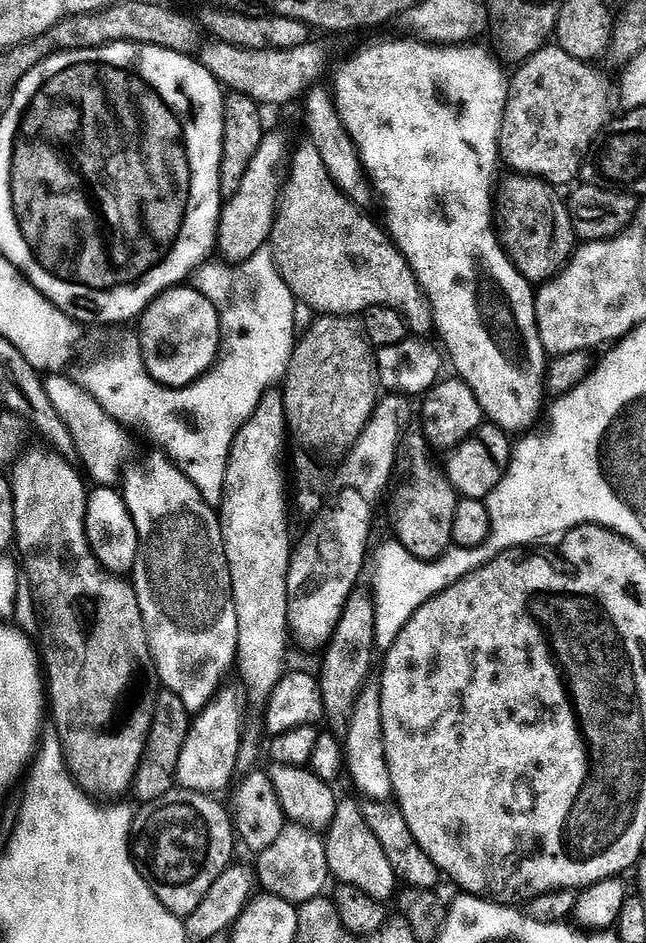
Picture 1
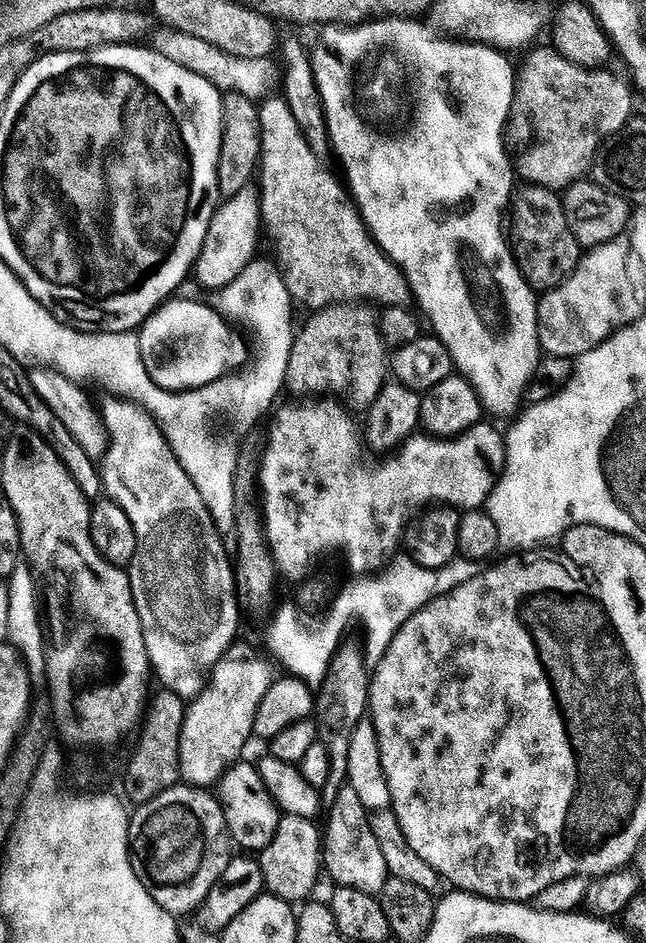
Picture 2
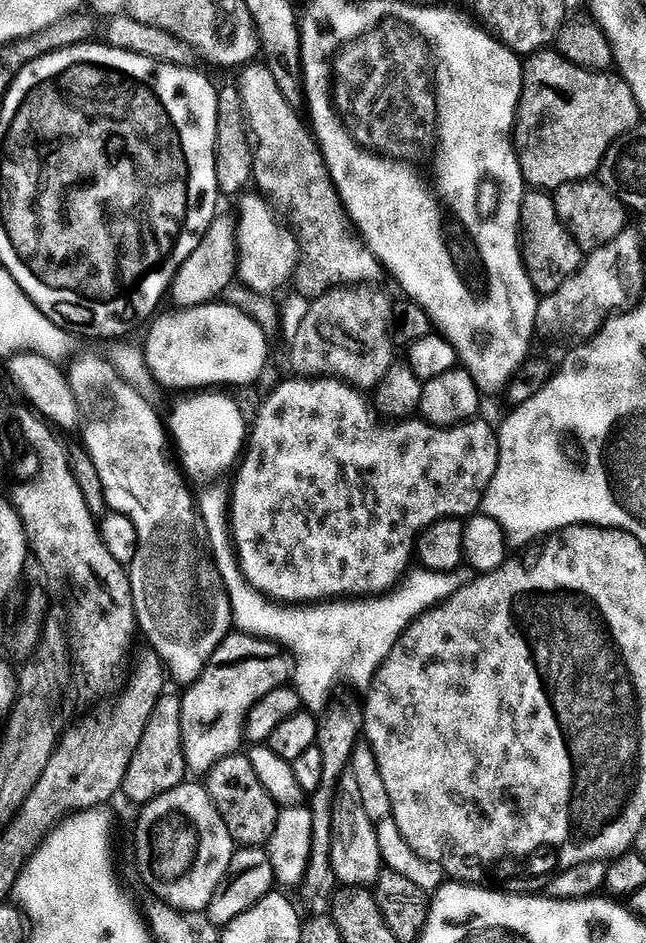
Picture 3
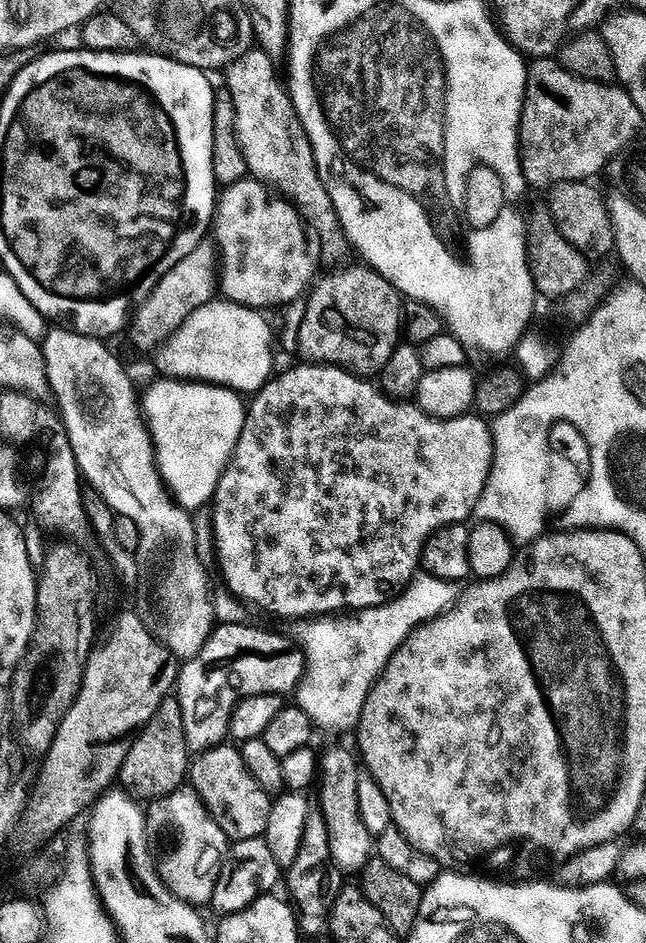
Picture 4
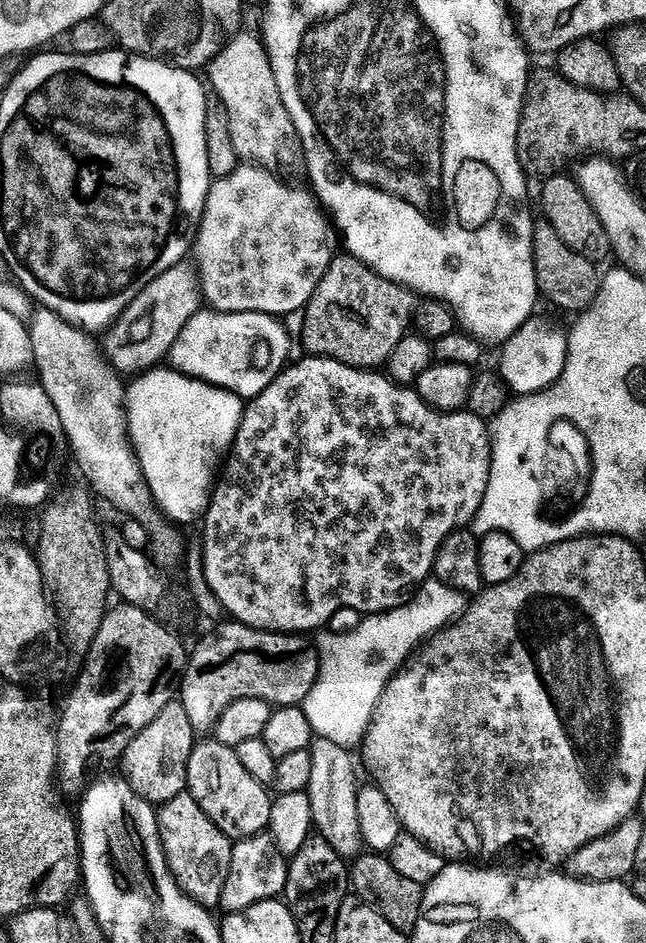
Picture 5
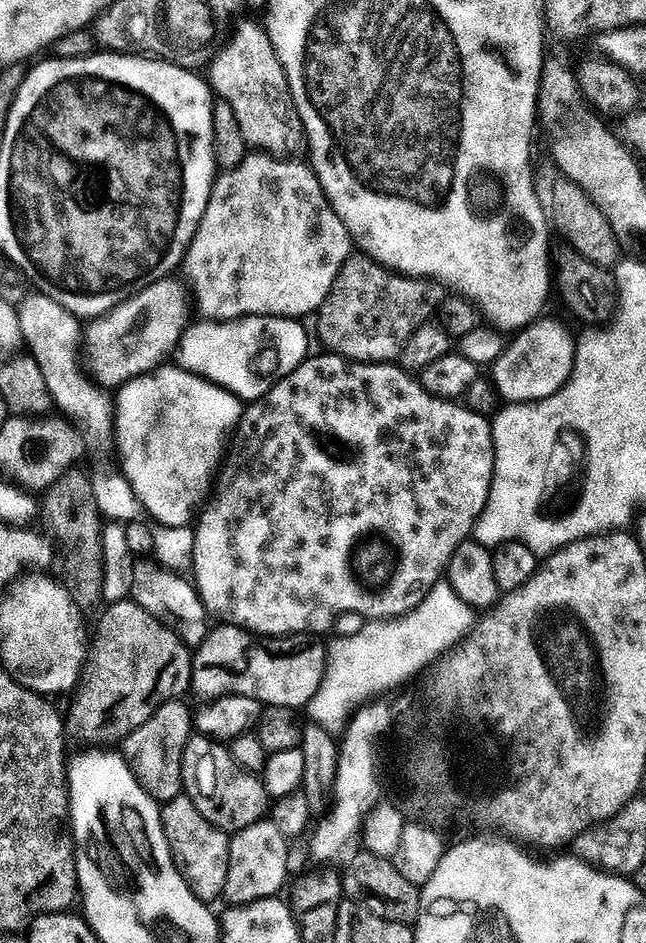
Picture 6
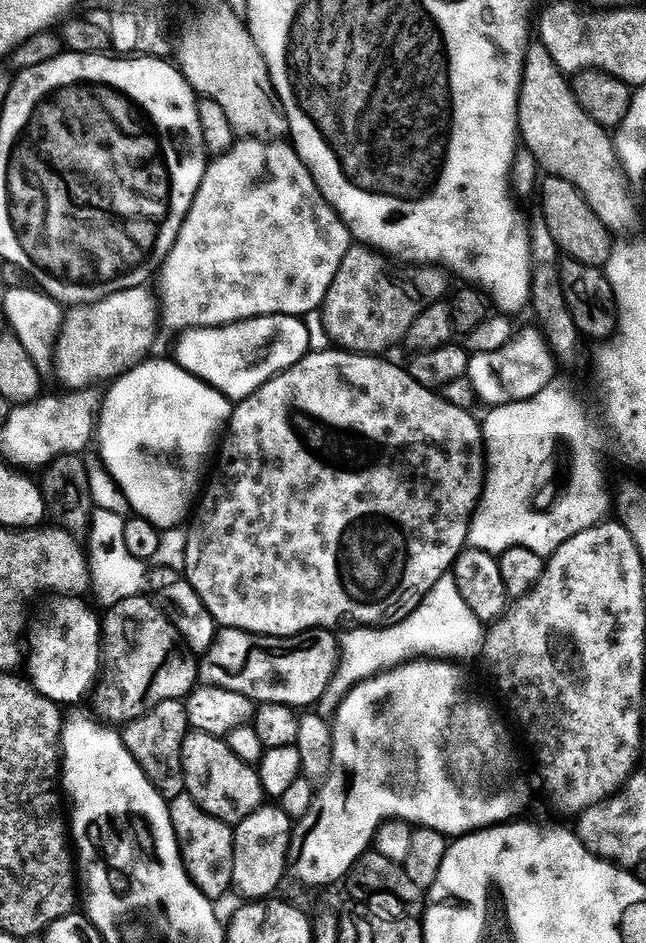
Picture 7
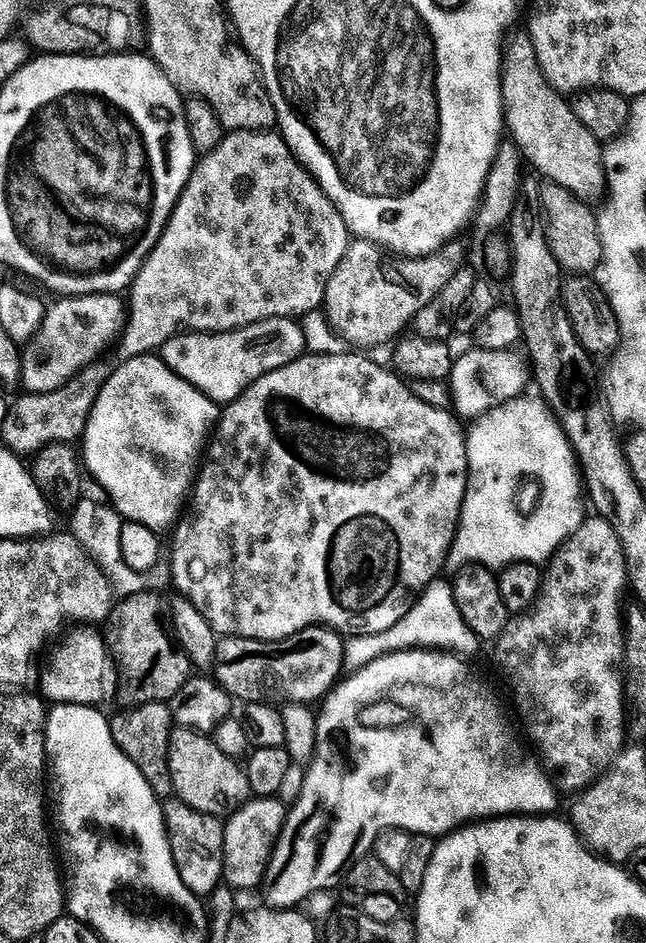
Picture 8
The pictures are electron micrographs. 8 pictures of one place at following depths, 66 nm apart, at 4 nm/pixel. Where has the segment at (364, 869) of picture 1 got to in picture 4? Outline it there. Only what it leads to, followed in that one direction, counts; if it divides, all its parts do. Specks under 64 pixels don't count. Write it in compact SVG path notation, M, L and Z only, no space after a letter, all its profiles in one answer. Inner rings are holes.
M332 748L328 753L323 753L319 761L320 808L318 804L318 812L324 817L326 828L329 830L330 848L335 866L337 864L344 872L359 874L364 871L368 861L373 859L374 837L366 828L366 822L360 813L362 768L357 757L353 756L344 748Z

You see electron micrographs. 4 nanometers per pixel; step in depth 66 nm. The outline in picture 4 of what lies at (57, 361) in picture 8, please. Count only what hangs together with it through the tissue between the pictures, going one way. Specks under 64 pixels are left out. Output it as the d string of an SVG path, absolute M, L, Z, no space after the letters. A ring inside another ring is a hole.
M210 242L199 244L194 254L186 254L170 274L166 274L158 282L154 291L137 307L130 320L132 344L140 352L155 353L186 321L194 310L211 304L218 290L218 252Z

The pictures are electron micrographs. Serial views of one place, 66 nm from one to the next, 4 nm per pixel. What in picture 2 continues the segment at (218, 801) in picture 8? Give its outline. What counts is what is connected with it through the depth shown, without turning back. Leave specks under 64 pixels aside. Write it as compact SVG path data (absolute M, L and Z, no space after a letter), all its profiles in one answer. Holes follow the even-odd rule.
M237 762L225 770L218 785L218 799L233 845L245 853L260 854L270 846L270 842L274 842L282 813L274 802L259 767L255 763L244 763Z

